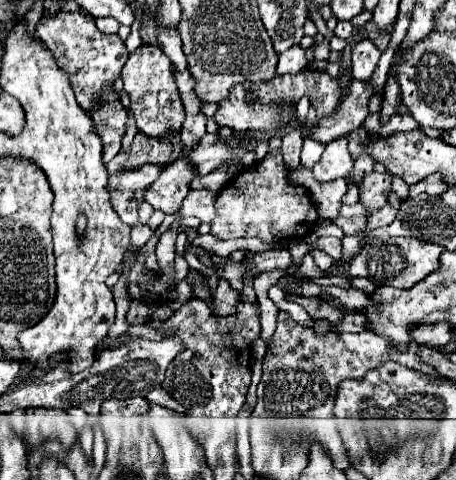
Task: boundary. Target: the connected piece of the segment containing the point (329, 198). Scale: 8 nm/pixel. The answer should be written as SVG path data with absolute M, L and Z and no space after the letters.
M296 168L292 170L292 180L296 184L304 184L310 192L312 192L312 200L316 204L316 210L318 210L318 216L322 220L334 220L338 218L338 210L342 206L342 196L346 194L348 186L346 186L346 180L340 178L340 180L332 180L328 184L320 184L310 170L306 168Z

